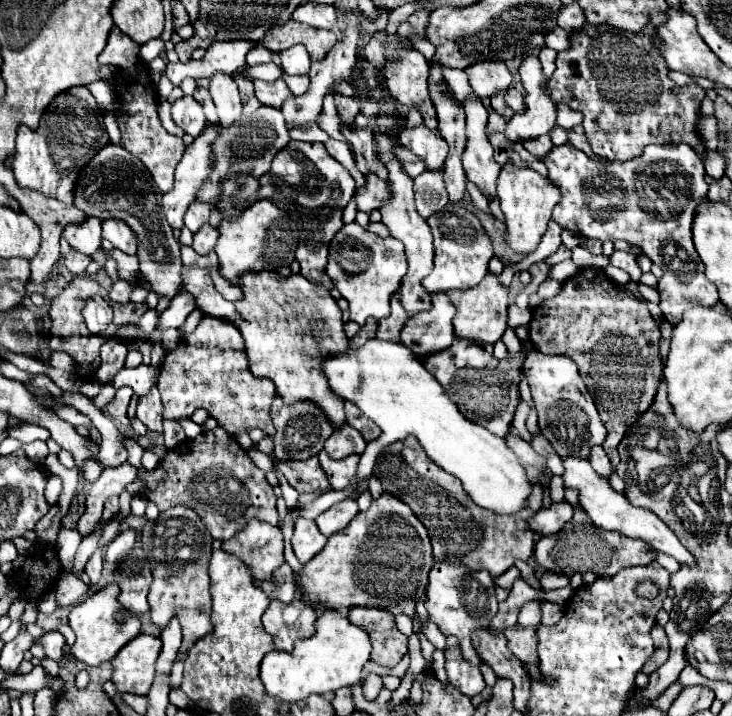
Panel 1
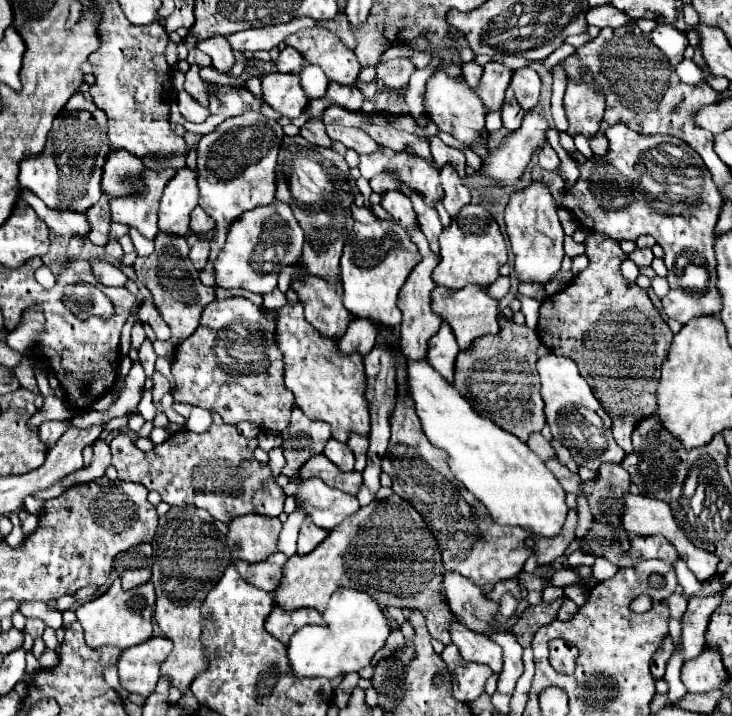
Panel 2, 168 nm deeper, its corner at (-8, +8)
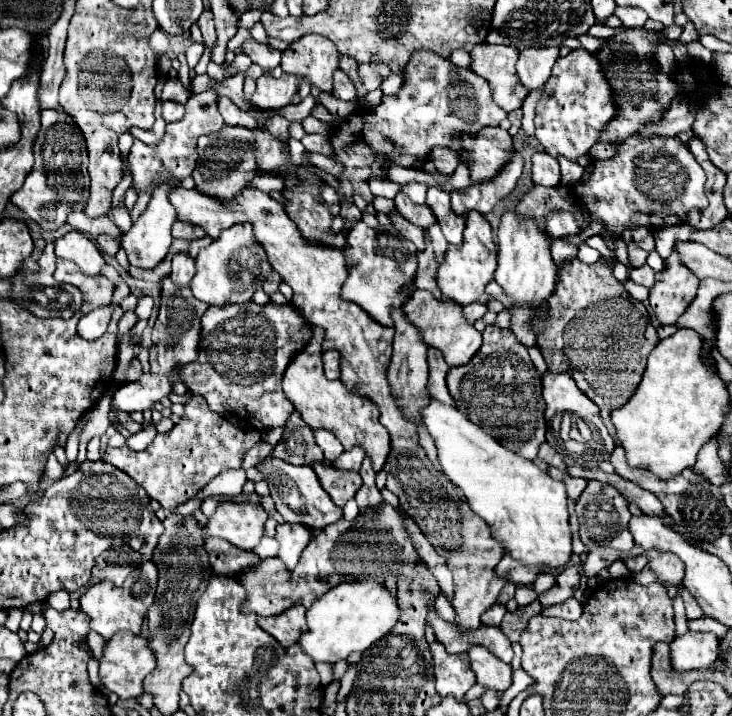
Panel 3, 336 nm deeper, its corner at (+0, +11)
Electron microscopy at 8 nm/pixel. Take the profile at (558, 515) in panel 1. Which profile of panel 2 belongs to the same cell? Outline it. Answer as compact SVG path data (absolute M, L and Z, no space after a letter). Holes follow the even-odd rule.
M569 509L569 515L565 519L565 527L561 529L559 535L553 539L541 539L541 537L531 537L533 551L539 553L539 565L553 563L563 551L569 547L569 543L575 539L575 529L577 529L577 511Z

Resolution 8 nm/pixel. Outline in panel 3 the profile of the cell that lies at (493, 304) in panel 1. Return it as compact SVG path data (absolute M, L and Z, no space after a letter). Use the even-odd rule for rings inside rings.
M415 290L413 298L411 298L411 300L405 304L405 308L403 308L405 318L407 318L415 328L419 328L425 346L427 346L427 348L437 348L437 350L441 350L445 362L447 362L451 368L467 364L467 362L475 356L475 352L479 350L479 346L481 346L481 334L475 330L475 326L467 324L467 320L463 318L463 312L461 312L461 310L463 310L463 308L461 308L459 304L451 302L451 300L449 300L449 302L439 302L439 300L435 300L435 298L431 296L431 292L427 292L427 290Z

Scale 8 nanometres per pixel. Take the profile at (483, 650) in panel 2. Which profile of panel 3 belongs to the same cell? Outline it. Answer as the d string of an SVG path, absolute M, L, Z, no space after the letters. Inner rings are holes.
M473 646L467 654L471 658L471 668L473 668L475 676L477 676L477 682L483 688L501 694L511 686L513 670L511 670L509 664L501 662L497 656L489 654L481 646Z

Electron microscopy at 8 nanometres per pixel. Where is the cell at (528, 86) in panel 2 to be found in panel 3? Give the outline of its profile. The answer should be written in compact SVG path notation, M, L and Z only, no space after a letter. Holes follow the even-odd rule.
M557 46L523 50L519 60L517 60L517 74L523 82L523 86L529 90L543 88L543 84L549 78L549 72L551 72L557 58L559 58Z

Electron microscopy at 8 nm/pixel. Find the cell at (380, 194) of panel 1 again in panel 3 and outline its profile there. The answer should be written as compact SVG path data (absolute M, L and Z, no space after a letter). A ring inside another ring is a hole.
M399 212L389 214L389 218L391 218L393 226L397 228L397 232L401 232L401 236L405 236L405 240L411 240L417 246L417 250L425 250L425 230L423 228L411 224Z

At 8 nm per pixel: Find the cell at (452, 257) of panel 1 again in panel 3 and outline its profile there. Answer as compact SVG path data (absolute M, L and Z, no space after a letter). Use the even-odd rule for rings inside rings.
M469 212L465 220L465 240L459 248L449 246L445 254L445 262L439 266L439 272L437 272L437 284L443 296L447 296L449 300L461 306L467 306L485 292L485 286L493 280L495 268L497 268L497 246L493 240L491 226L485 220L485 216L477 212Z

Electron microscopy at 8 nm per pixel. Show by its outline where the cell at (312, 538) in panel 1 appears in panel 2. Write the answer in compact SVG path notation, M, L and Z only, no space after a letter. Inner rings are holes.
M305 519L305 523L301 525L301 531L299 531L299 541L297 541L297 553L299 555L307 555L311 553L325 537L329 535L327 529L323 527L317 527L311 519Z

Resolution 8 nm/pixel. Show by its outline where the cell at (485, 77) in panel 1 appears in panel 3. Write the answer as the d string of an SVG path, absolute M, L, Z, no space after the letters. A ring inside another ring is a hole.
M415 52L409 58L409 64L405 66L403 86L397 94L383 96L381 104L371 108L369 112L367 110L355 110L353 114L347 116L347 120L343 124L339 124L333 130L333 138L329 140L333 150L335 150L333 160L337 160L343 166L343 172L337 176L337 180L339 180L339 190L337 190L339 202L343 202L343 200L353 202L353 194L359 194L361 198L365 198L365 202L371 204L375 198L375 194L369 190L371 178L387 180L387 174L385 174L387 164L421 170L423 164L429 160L429 152L435 146L445 146L445 148L453 150L461 164L469 164L471 156L467 156L467 152L463 150L461 138L463 136L475 136L477 132L481 132L487 126L499 126L499 122L503 118L507 118L507 112L493 102L491 88L489 88L489 82L485 78L477 76L469 68L455 66L449 58L435 56L435 52Z

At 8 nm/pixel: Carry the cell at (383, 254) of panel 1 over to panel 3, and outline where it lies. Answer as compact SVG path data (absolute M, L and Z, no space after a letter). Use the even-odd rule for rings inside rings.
M357 222L355 228L349 230L347 240L349 246L345 248L345 256L349 260L349 278L343 284L341 298L361 306L381 326L393 326L391 310L401 308L411 296L409 284L417 270L413 244L401 238L393 226L377 226L373 230L365 222Z

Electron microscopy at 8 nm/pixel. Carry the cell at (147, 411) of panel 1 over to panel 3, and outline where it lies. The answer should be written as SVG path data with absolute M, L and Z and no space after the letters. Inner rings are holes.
M171 278L161 280L163 296L161 296L161 308L159 318L153 326L153 350L149 352L151 372L153 374L169 374L181 364L189 364L197 360L197 344L201 340L201 316L205 314L207 306L193 298L191 290L177 290L177 286L171 282Z

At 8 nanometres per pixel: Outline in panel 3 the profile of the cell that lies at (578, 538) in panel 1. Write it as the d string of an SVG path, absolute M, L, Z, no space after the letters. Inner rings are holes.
M647 550L643 556L637 558L629 558L625 560L627 568L631 574L641 572L645 566L649 566L657 580L663 586L679 586L681 584L681 576L683 576L683 564L675 554L669 552L657 552L657 550Z

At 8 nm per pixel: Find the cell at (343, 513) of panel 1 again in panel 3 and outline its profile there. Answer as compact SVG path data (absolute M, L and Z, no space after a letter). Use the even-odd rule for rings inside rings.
M267 456L257 464L257 470L263 474L263 480L269 484L271 498L275 500L277 512L291 524L305 524L313 528L325 528L327 524L333 524L343 518L343 510L333 504L327 492L323 492L315 472L311 466L293 466L283 460Z

